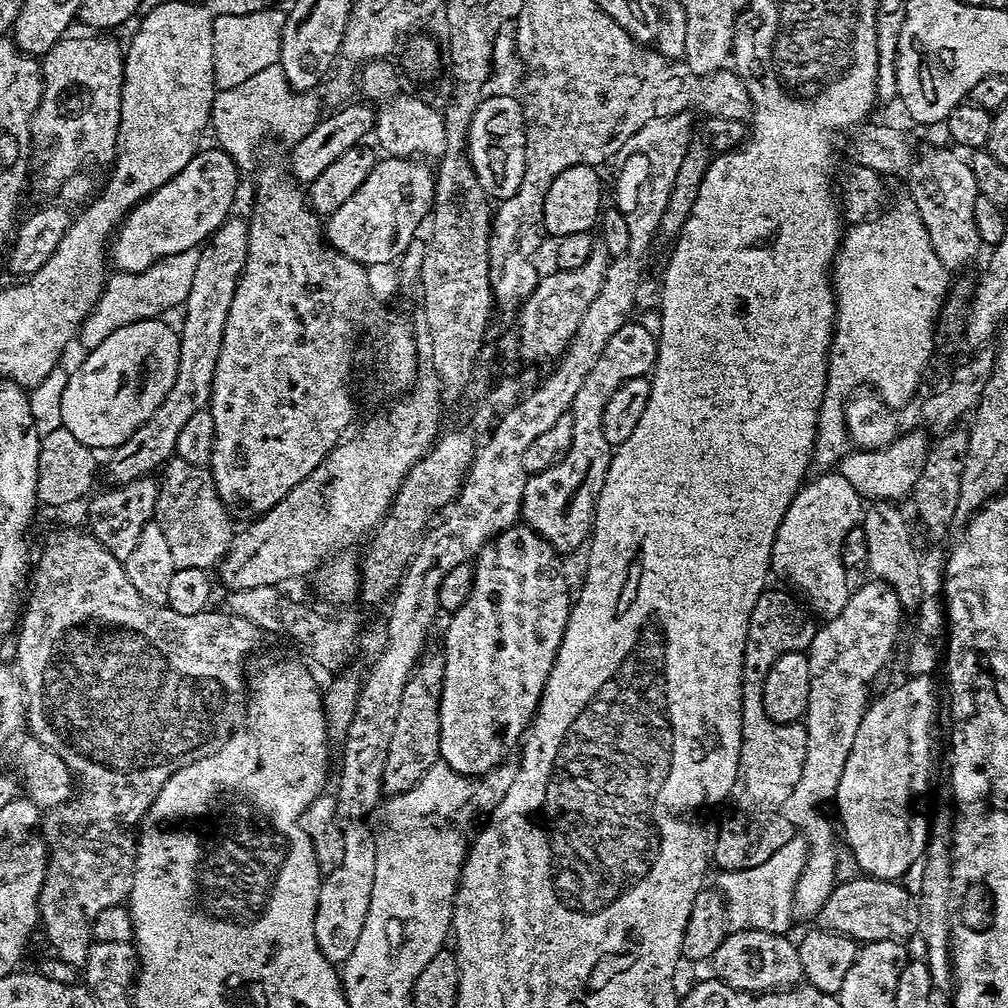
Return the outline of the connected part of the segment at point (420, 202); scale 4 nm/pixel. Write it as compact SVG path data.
M420 158L377 159L374 170L370 170L366 182L362 182L362 186L358 186L358 190L354 190L354 194L350 194L350 198L346 198L346 202L342 202L342 206L338 206L338 210L334 210L332 215L327 217L326 240L331 248L341 256L365 266L388 264L391 260L392 263L399 261L411 240L418 236L420 223L423 220L425 223L429 219L432 199L436 197L436 178L433 169L427 168L424 164L427 163Z

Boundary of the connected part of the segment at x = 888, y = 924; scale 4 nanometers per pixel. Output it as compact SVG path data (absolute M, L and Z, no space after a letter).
M856 874L851 880L840 880L836 887L822 902L822 908L814 917L815 927L826 932L837 932L857 942L869 940L898 940L908 942L912 935L917 935L922 924L922 909L917 897L903 888L903 883L894 880L876 880L872 876Z

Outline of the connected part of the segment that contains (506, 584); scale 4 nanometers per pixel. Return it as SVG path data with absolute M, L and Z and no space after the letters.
M513 526L501 532L491 542L484 545L484 549L476 555L472 569L472 589L462 602L462 606L456 612L451 613L448 629L444 632L444 681L442 682L442 694L440 695L440 760L453 768L458 775L469 778L479 778L486 775L494 766L498 766L509 755L508 748L521 743L522 737L527 733L533 716L536 715L536 707L540 705L540 695L546 686L546 678L556 661L556 655L560 649L560 643L566 630L566 622L570 611L570 596L568 600L568 584L556 565L557 553L552 551L536 532L527 526Z

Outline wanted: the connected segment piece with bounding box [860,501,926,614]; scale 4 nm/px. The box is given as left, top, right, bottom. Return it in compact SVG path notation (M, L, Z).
M875 501L865 507L860 527L866 537L866 568L875 579L888 584L898 595L901 611L914 614L925 599L920 562L910 538L910 532L903 514L897 505L889 501Z

